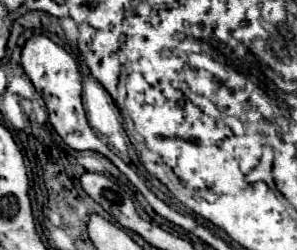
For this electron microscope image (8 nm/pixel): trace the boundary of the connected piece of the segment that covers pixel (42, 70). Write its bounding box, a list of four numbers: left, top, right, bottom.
[21,35,186,229]

